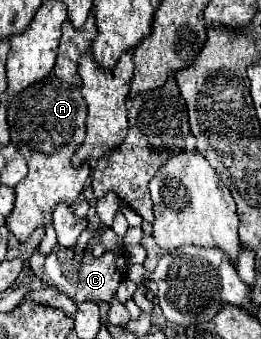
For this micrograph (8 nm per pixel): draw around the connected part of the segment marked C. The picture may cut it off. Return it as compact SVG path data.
M55 247L49 255L41 255L39 251L35 251L31 257L29 257L29 267L31 267L31 273L37 277L37 279L43 279L45 285L65 293L69 299L73 299L75 303L81 303L81 301L103 301L103 303L111 303L111 299L115 297L117 293L117 287L119 283L125 279L127 275L127 259L121 251L107 251L103 257L95 259L91 257L91 251L89 247L83 251L83 257L81 257L81 265L75 267L73 265L73 249L63 249L63 247Z

